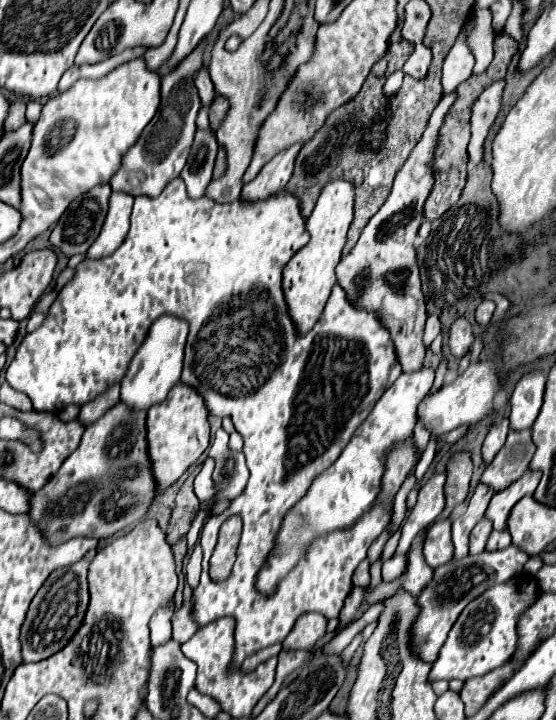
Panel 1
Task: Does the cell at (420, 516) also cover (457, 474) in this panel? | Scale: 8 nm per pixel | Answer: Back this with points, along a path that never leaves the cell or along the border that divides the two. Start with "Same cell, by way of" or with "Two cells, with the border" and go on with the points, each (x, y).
Two cells, with the border (439, 519), (440, 514), (444, 511), (445, 507), (444, 485), (447, 480), (446, 472)

